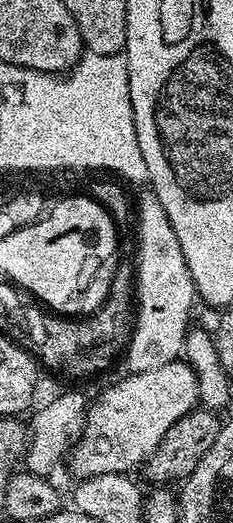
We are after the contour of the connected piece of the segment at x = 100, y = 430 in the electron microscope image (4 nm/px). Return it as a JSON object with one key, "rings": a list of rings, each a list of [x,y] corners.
{"rings":[[[184,361],[159,365],[159,369],[134,371],[124,377],[88,404],[85,427],[71,452],[78,480],[103,473],[120,475],[132,472],[132,467],[140,468],[159,441],[167,437],[167,429],[198,406],[197,378]]]}

